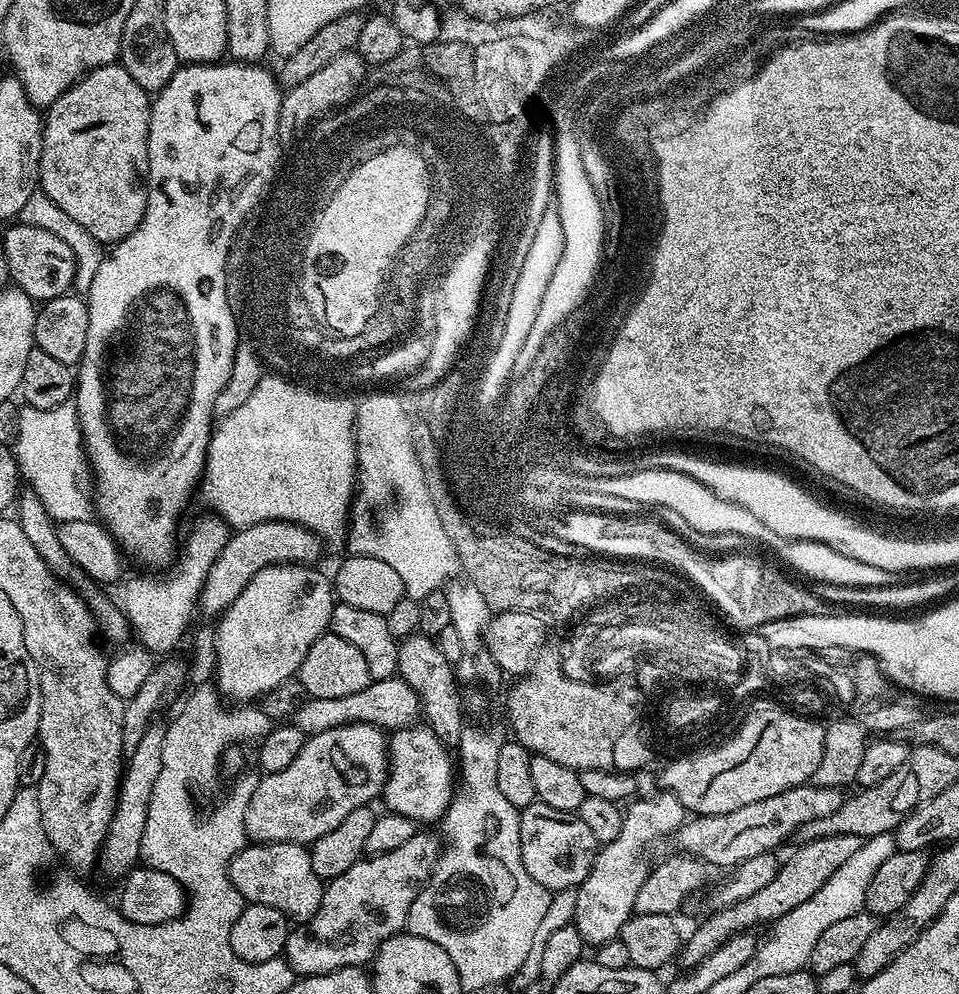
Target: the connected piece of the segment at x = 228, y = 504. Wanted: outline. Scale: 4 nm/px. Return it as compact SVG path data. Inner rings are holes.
M270 374L260 378L260 382L255 386L253 393L250 394L250 398L247 398L246 402L242 406L238 407L234 413L223 417L213 427L212 437L208 443L208 460L204 464L204 478L198 489L199 495L202 497L204 495L204 500L209 504L211 511L215 515L221 516L221 518L228 524L228 527L233 530L239 530L242 528L249 528L255 524L261 524L262 522L270 522L271 520L289 520L291 524L301 524L304 528L309 528L311 532L315 532L317 536L320 537L321 541L329 542L328 540L333 540L334 543L343 545L346 540L346 533L348 531L348 521L350 519L350 513L352 511L352 498L356 490L356 484L352 483L352 444L350 444L350 416L348 416L348 406L349 404L328 404L328 400L316 400L316 396L304 396L304 392L292 392L292 388L288 388L288 384L283 384L281 379L274 380Z

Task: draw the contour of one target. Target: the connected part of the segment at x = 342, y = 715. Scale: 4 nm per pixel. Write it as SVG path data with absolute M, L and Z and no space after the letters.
M393 678L373 680L366 686L366 690L358 690L358 694L345 694L343 698L313 696L305 699L295 712L294 723L308 736L322 734L322 730L334 730L338 726L350 726L351 724L374 724L377 728L395 730L412 727L417 723L421 712L422 705L415 690L406 681Z

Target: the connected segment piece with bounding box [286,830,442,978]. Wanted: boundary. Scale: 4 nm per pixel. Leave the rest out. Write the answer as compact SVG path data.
M420 830L406 846L394 846L389 852L361 858L346 874L327 881L314 918L297 923L288 934L286 959L297 977L371 965L382 942L407 929L410 906L414 906L414 898L432 877L441 851L441 837Z

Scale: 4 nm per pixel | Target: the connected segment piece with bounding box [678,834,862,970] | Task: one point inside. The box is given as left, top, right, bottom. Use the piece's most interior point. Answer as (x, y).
(805, 873)

